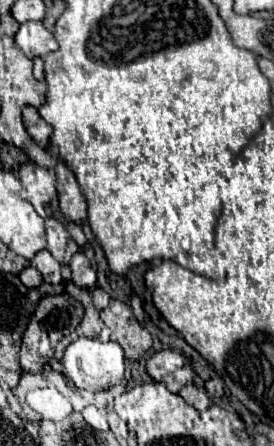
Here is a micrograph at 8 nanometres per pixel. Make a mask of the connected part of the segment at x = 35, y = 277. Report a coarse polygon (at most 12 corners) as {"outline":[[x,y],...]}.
{"outline":[[32,266],[25,268],[19,278],[28,288],[37,288],[43,281]]}

